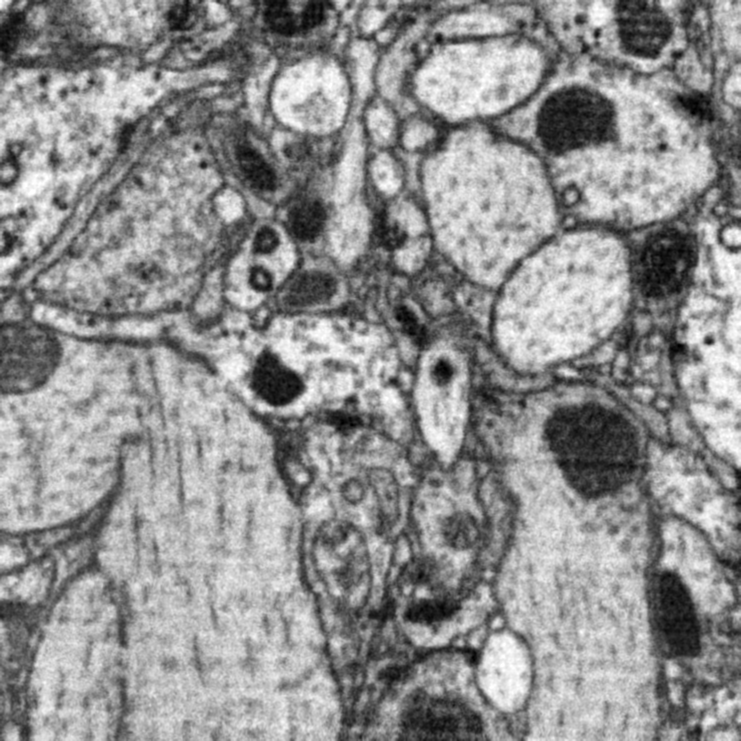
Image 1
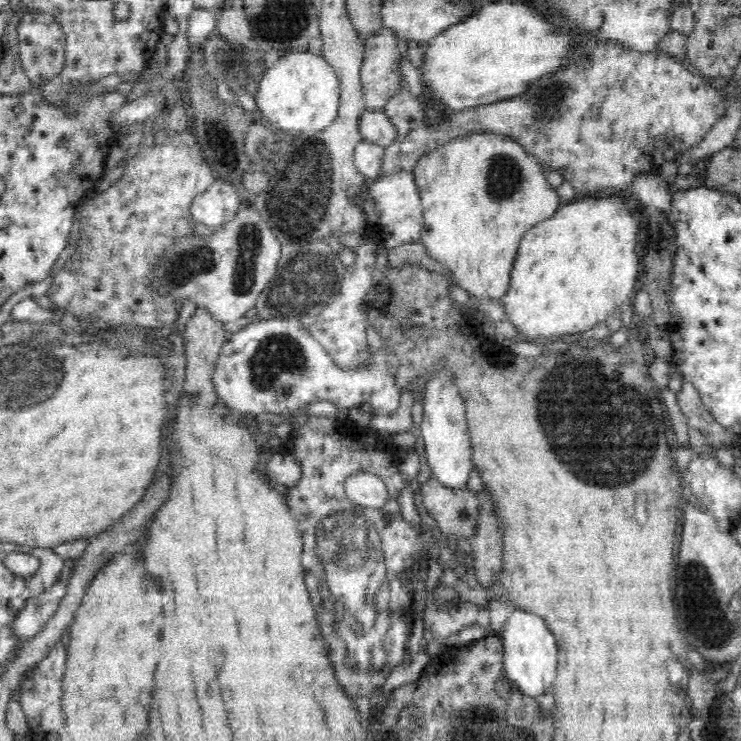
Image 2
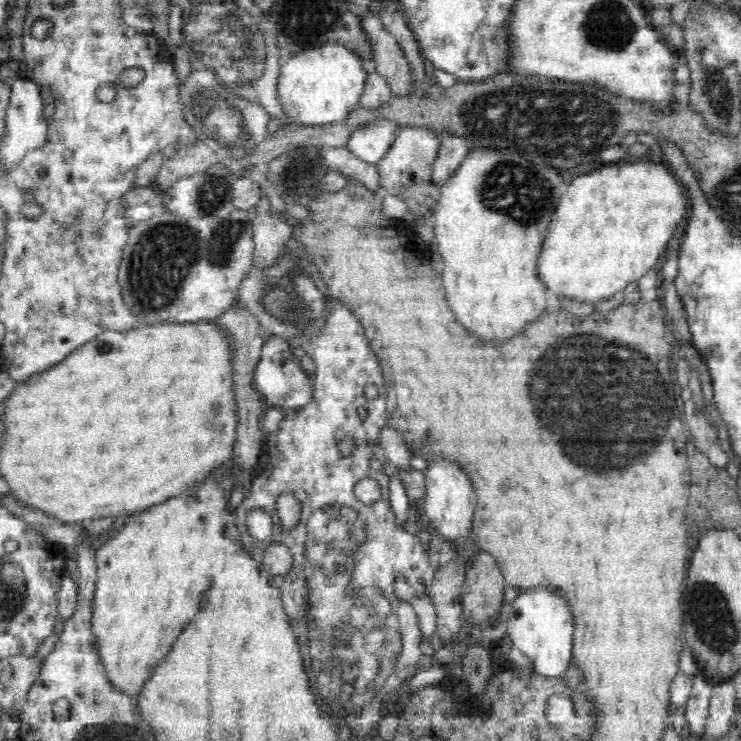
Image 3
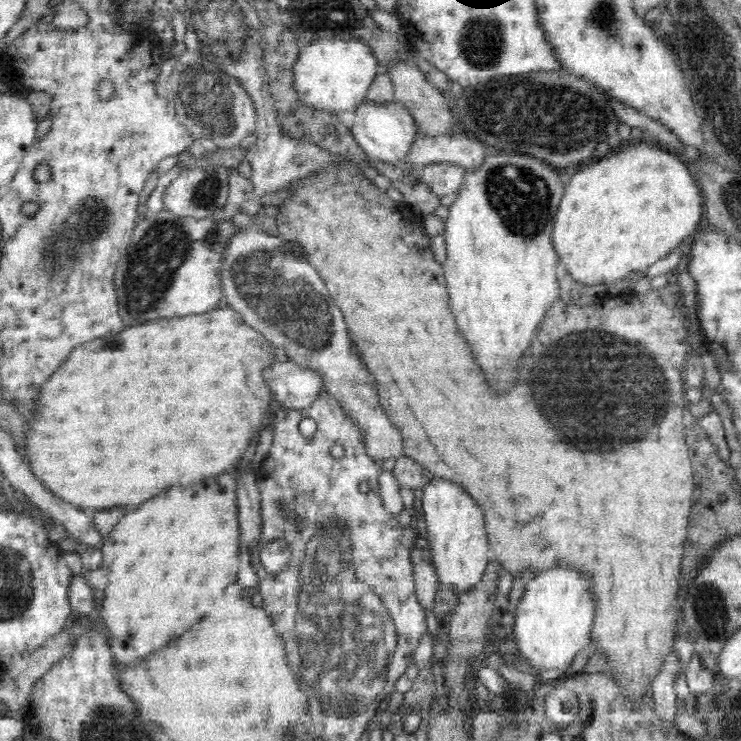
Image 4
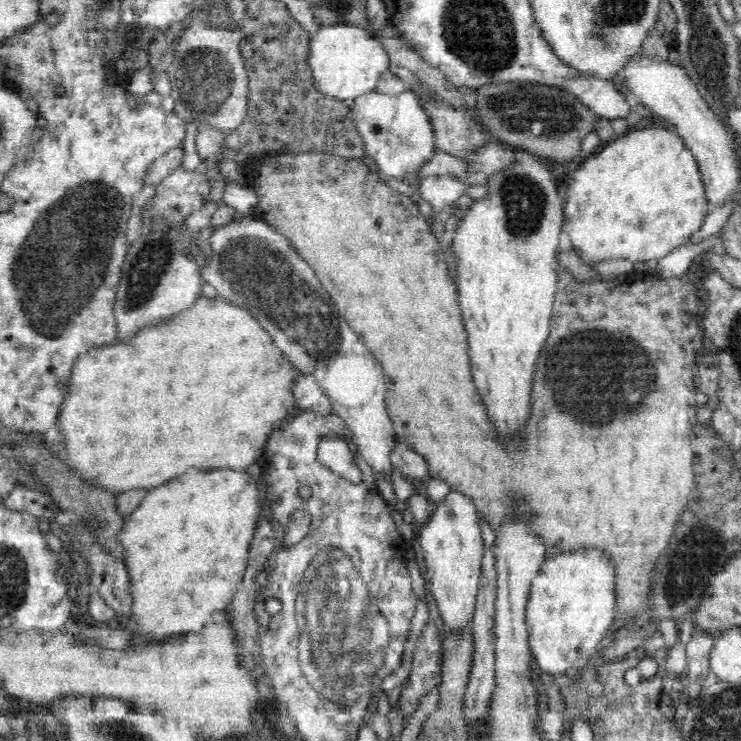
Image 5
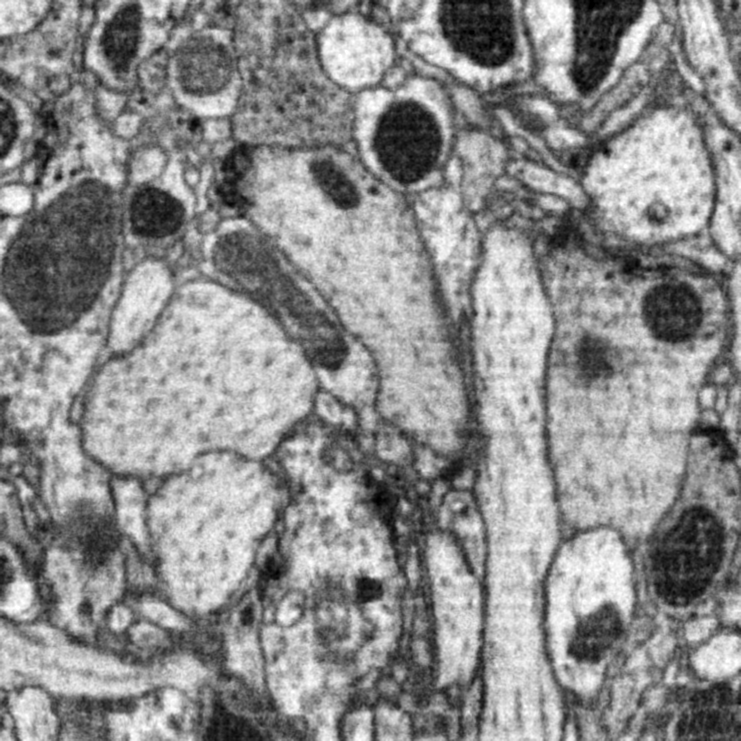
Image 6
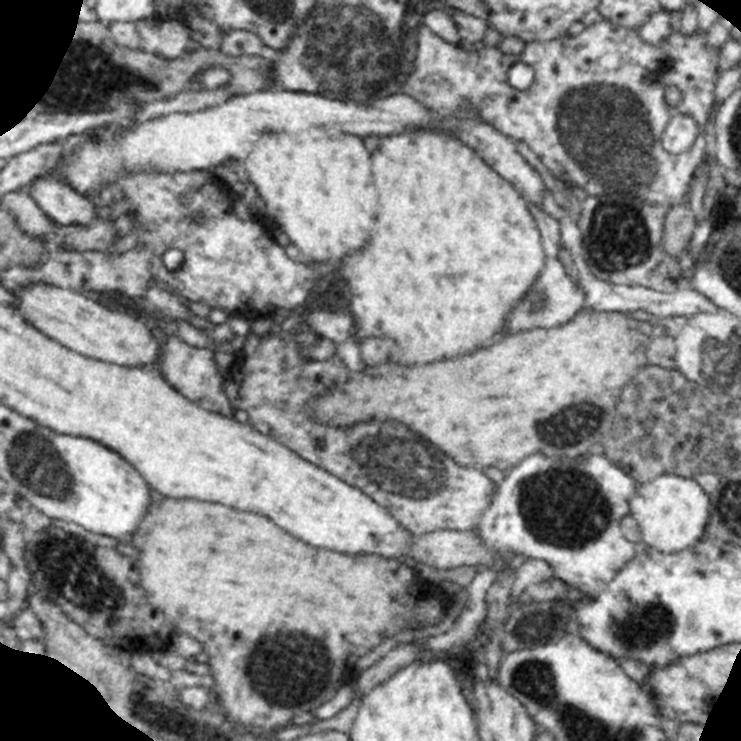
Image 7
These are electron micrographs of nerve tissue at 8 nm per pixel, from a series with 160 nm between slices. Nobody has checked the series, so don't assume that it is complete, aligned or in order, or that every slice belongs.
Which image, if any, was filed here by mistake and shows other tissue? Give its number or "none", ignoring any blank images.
none

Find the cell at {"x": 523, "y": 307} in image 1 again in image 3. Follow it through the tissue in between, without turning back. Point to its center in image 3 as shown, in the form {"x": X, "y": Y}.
{"x": 610, "y": 228}

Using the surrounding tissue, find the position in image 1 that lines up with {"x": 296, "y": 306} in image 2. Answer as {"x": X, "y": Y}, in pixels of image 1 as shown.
{"x": 300, "y": 301}

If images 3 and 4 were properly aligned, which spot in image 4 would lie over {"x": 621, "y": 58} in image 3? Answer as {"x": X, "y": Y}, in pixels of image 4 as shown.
{"x": 621, "y": 58}

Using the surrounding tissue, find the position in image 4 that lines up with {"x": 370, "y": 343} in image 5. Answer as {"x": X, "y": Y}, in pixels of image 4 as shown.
{"x": 370, "y": 343}

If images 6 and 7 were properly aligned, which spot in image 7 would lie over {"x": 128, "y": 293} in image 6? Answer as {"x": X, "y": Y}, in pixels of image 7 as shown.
{"x": 549, "y": 189}

